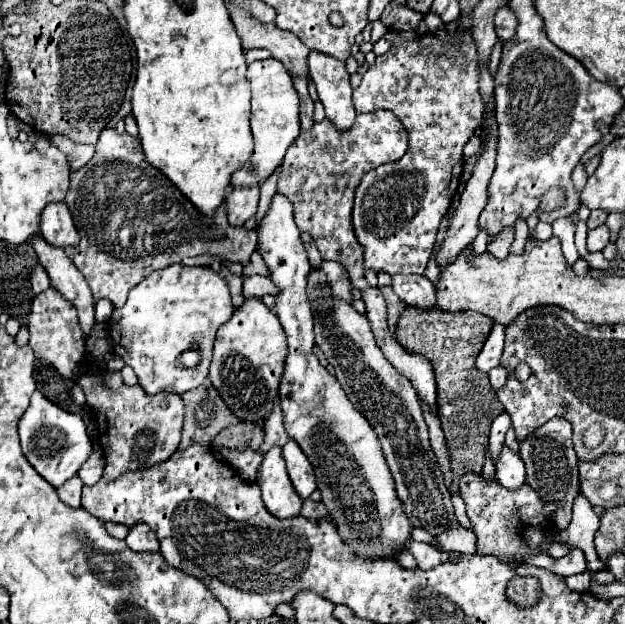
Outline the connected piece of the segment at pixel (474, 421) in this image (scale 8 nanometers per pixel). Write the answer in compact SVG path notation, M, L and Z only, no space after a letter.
M407 306L399 314L395 332L399 344L431 360L437 376L437 406L451 454L453 490L459 490L457 480L461 474L483 470L483 454L488 445L493 418L503 412L503 404L497 400L497 394L489 384L489 376L475 368L477 352L483 348L491 326L493 322L487 316L471 310L447 312L439 308L425 310Z

